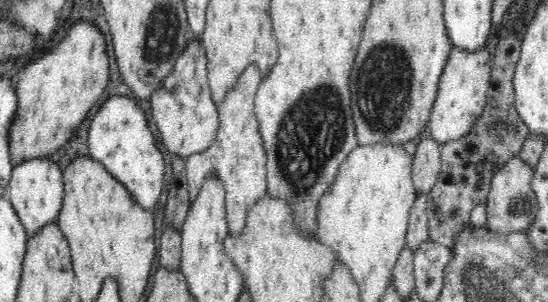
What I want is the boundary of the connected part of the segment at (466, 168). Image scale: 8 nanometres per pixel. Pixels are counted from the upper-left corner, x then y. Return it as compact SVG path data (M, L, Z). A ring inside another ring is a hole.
M516 38L500 42L498 54L493 60L484 112L472 126L470 134L441 145L441 169L436 184L427 195L429 239L432 242L447 247L454 246L456 236L469 224L472 209L487 202L496 170L500 170L505 162L519 154L524 140L528 137L529 128L522 122L515 107L515 92L511 81L520 50L520 40Z

